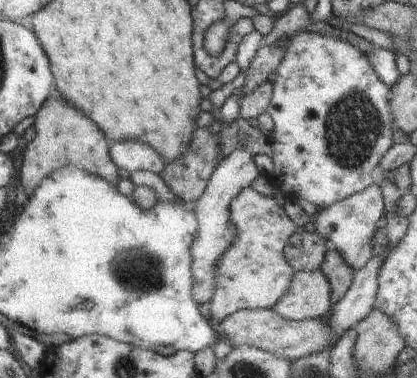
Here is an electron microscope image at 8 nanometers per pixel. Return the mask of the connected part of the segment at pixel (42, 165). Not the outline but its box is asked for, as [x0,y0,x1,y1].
[18,96,118,197]

